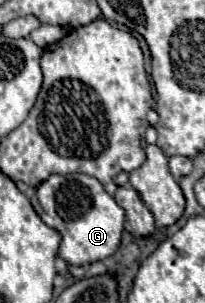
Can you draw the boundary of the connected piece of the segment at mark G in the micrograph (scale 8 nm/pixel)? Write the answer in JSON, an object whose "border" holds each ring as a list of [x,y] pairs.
{"border":[[[52,174],[48,180],[36,186],[32,206],[42,222],[60,232],[62,242],[58,256],[68,264],[82,266],[104,260],[112,256],[120,244],[126,214],[102,188],[102,184],[88,174]]]}

